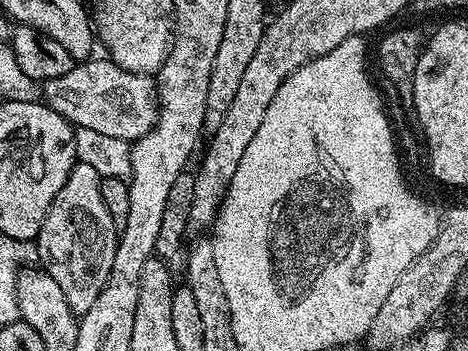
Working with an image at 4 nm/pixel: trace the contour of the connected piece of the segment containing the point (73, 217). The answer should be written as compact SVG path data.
M76 163L69 178L65 178L65 186L57 190L57 198L53 198L37 237L37 260L42 271L49 273L53 282L61 286L65 302L69 302L76 314L87 312L93 306L93 302L97 302L97 294L105 290L105 282L109 282L109 270L113 270L113 254L118 241L119 236L113 226L113 218L109 218L109 210L101 199L101 177L92 166Z

